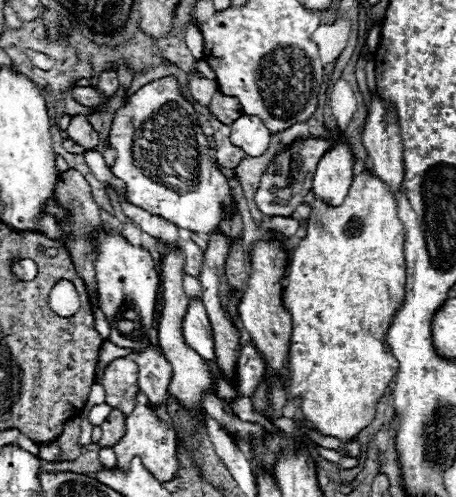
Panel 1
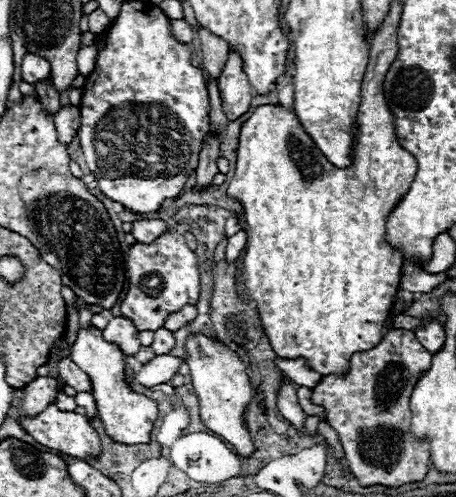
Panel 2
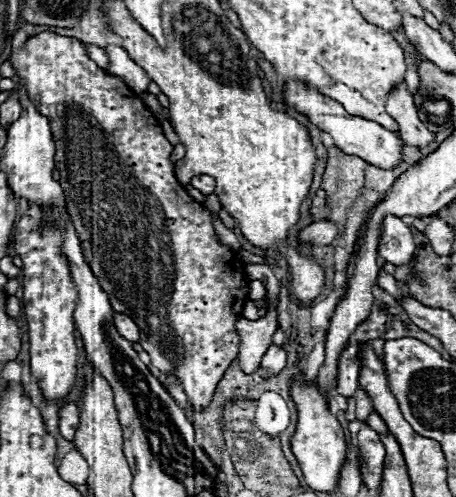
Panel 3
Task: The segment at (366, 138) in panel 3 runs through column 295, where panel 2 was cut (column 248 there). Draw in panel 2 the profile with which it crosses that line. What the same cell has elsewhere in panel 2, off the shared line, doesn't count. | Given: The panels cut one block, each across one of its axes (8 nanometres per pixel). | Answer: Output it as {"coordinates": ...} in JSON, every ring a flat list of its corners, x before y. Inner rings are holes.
{"coordinates":[[234,50,228,52,222,76,218,78,218,86,220,86,224,114,228,116,228,120,236,120,250,108,254,92,242,70,242,58,238,52]]}

